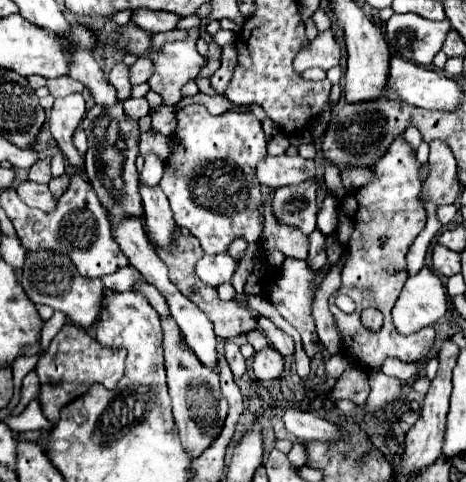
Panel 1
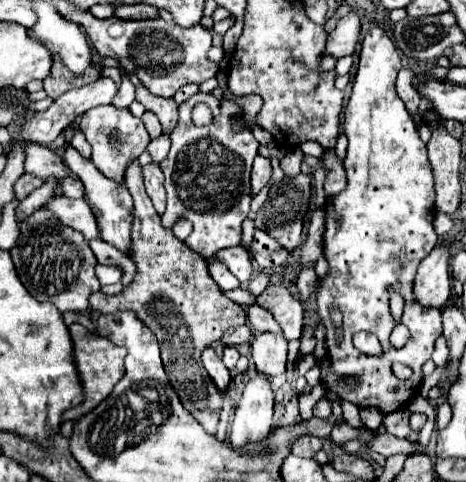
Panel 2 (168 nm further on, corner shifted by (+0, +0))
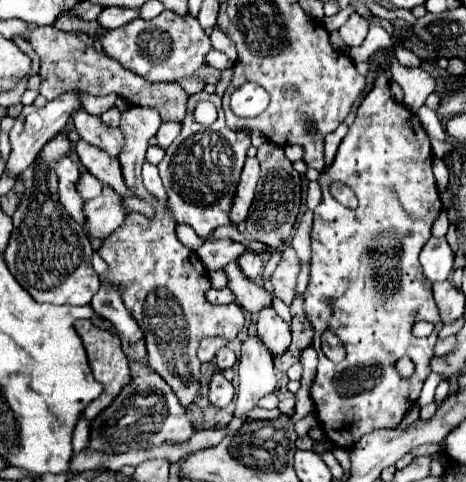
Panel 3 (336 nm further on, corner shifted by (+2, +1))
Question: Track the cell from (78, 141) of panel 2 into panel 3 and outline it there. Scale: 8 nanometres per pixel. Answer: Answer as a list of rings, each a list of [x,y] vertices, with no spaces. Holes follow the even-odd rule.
[[[80,140],[76,144],[76,152],[78,152],[82,164],[90,170],[90,174],[100,178],[104,184],[112,186],[120,196],[132,196],[132,198],[136,196],[136,194],[132,194],[132,190],[128,190],[128,186],[124,182],[118,158],[104,154],[104,150],[100,150],[84,140]]]

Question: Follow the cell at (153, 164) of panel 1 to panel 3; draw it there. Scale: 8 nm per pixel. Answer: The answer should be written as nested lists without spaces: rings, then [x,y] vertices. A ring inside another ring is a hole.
[[[164,122],[164,124],[160,126],[158,134],[156,134],[158,146],[166,148],[168,144],[172,144],[174,138],[180,134],[180,126],[182,126],[182,122]]]

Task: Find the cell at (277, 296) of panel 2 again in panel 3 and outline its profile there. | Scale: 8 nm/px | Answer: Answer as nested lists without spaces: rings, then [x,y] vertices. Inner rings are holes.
[[[288,246],[282,250],[282,260],[270,278],[276,296],[288,306],[294,300],[294,286],[296,286],[298,272],[300,272],[300,258],[296,256],[294,248]]]

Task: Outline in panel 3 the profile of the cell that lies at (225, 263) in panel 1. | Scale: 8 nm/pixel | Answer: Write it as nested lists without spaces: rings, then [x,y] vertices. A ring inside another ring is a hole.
[[[248,250],[248,252],[244,252],[244,254],[238,258],[238,264],[240,264],[242,272],[244,272],[248,278],[252,278],[252,280],[256,280],[256,278],[262,276],[262,270],[264,270],[264,258],[262,258],[260,254]]]

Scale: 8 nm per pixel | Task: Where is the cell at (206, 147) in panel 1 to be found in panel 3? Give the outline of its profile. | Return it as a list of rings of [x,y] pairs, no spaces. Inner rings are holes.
[[[198,92],[188,100],[188,114],[182,122],[180,136],[166,148],[164,160],[158,164],[160,178],[168,192],[168,206],[178,224],[188,224],[194,232],[208,240],[208,234],[218,226],[230,226],[230,206],[236,194],[236,184],[246,160],[246,150],[250,148],[250,136],[234,132],[224,122],[222,102],[216,94]],[[200,100],[210,100],[218,108],[218,120],[212,126],[202,126],[194,120],[194,106]]]

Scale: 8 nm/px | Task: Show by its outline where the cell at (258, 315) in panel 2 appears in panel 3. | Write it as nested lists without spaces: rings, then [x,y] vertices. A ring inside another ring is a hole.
[[[230,262],[228,266],[224,266],[224,272],[228,276],[228,288],[234,292],[236,300],[240,302],[240,306],[244,310],[248,310],[250,314],[258,314],[264,306],[270,306],[272,300],[268,296],[268,292],[250,278],[244,278],[240,266],[236,266],[236,262]]]

